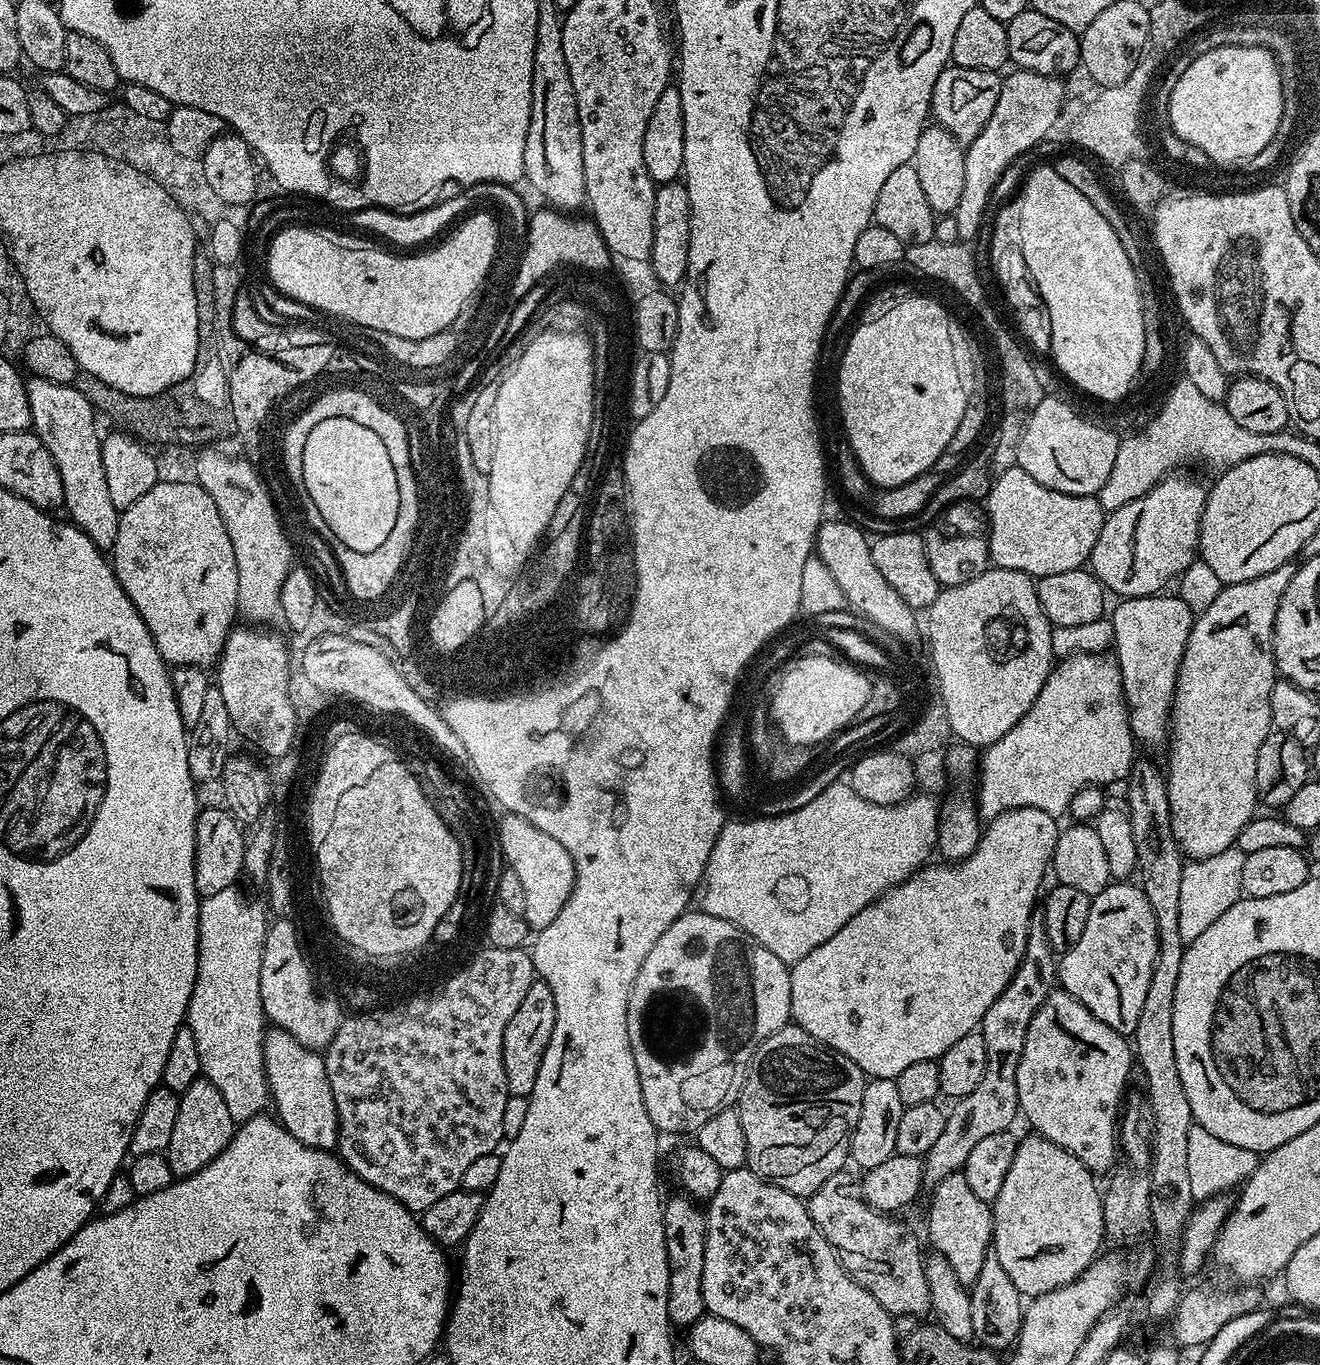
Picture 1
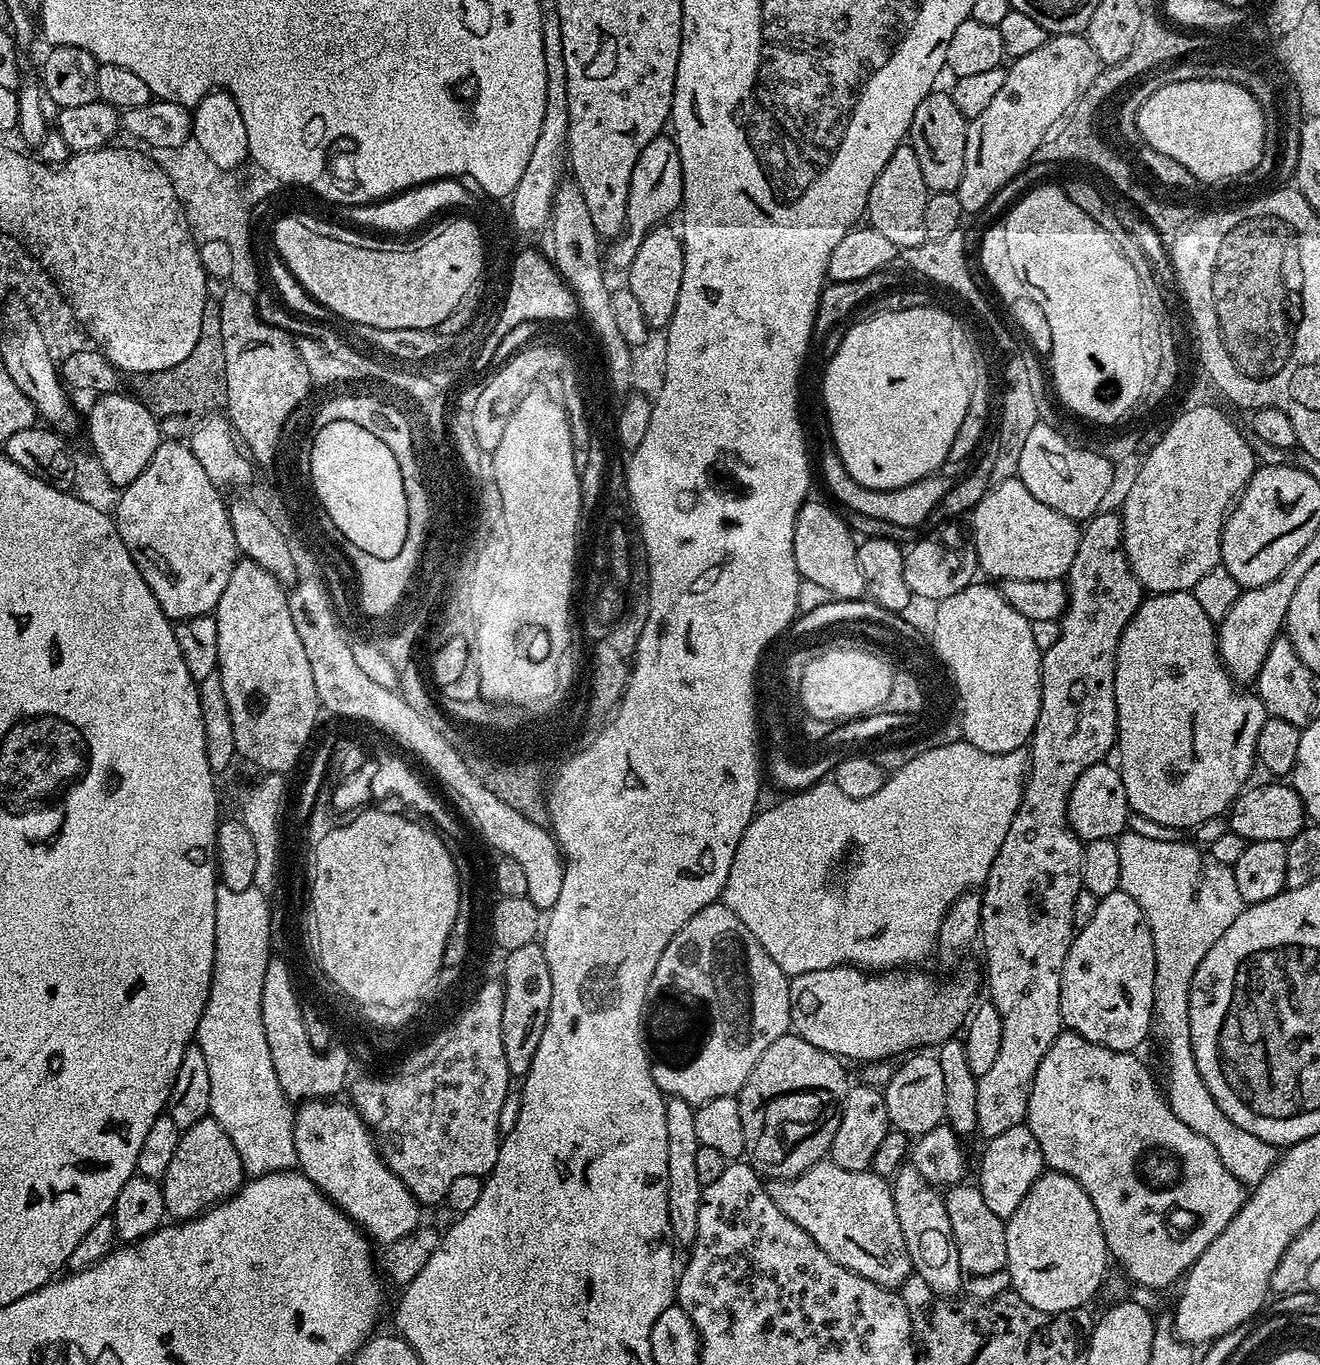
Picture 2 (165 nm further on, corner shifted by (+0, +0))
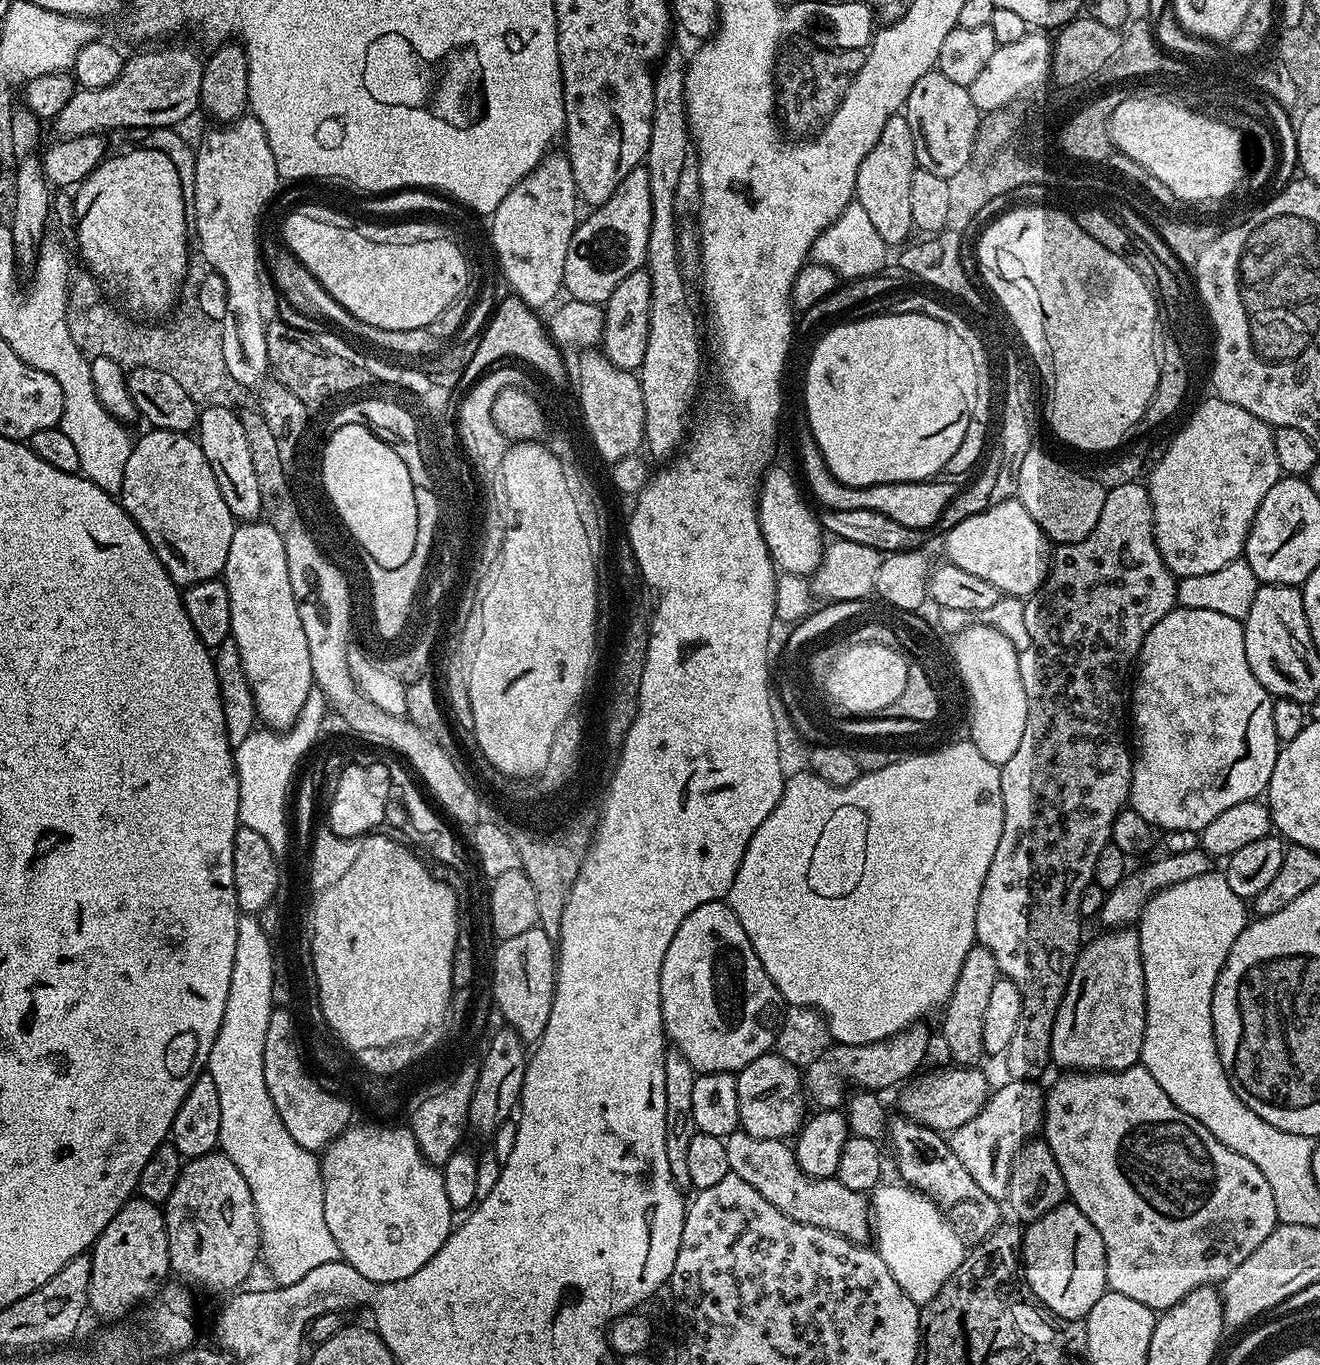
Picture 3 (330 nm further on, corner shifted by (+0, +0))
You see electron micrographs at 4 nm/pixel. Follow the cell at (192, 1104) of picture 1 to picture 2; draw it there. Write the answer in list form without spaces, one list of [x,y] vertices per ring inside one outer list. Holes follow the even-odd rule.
[[[214,1119],[194,1122],[194,1126],[181,1131],[178,1150],[174,1150],[174,1158],[162,1181],[165,1213],[176,1222],[191,1220],[208,1211],[213,1204],[236,1195],[245,1180],[242,1158],[238,1158],[230,1134],[226,1134]]]

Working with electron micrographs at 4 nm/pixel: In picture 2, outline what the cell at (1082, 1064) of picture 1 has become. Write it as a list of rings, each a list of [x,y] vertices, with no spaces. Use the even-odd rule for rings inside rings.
[[[1061,1031],[1034,1074],[1034,1086],[1028,1095],[1026,1123],[1034,1138],[1038,1138],[1038,1146],[1042,1146],[1045,1165],[1053,1172],[1061,1172],[1074,1178],[1074,1182],[1078,1182],[1078,1186],[1086,1190],[1090,1202],[1094,1202],[1094,1210],[1098,1214],[1104,1231],[1108,1255],[1115,1263],[1117,1260],[1124,1267],[1123,1275],[1133,1285],[1141,1284],[1144,1288],[1168,1288],[1176,1279],[1177,1283],[1192,1267],[1192,1263],[1204,1253],[1206,1246],[1210,1246],[1210,1242],[1214,1242],[1214,1238],[1218,1238],[1218,1234],[1222,1234],[1222,1230],[1230,1226],[1230,1222],[1245,1202],[1246,1188],[1238,1182],[1238,1178],[1228,1173],[1226,1166],[1222,1166],[1222,1158],[1218,1158],[1218,1150],[1214,1150],[1214,1146],[1210,1146],[1206,1138],[1194,1134],[1194,1130],[1190,1130],[1190,1126],[1186,1126],[1186,1122],[1182,1122],[1176,1117],[1174,1110],[1170,1110],[1161,1085],[1160,1088],[1156,1085],[1151,1070],[1138,1057],[1136,1052],[1119,1052],[1110,1050],[1106,1046],[1091,1044],[1077,1032]]]

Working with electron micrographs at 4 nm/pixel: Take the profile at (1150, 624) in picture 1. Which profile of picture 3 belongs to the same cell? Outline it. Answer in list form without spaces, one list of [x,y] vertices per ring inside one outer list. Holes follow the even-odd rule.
[[[1177,606],[1172,609],[1170,614],[1166,614],[1166,618],[1154,622],[1150,634],[1146,634],[1140,647],[1138,667],[1135,669],[1134,683],[1130,688],[1130,724],[1131,727],[1132,724],[1136,727],[1132,781],[1128,795],[1133,810],[1142,814],[1142,818],[1146,818],[1146,822],[1152,825],[1153,829],[1165,828],[1168,832],[1198,834],[1206,826],[1210,826],[1210,822],[1214,822],[1214,818],[1218,818],[1218,814],[1230,810],[1230,806],[1238,806],[1238,802],[1263,797],[1267,793],[1270,774],[1274,774],[1274,762],[1282,747],[1282,741],[1274,734],[1273,699],[1273,696],[1262,686],[1262,682],[1258,682],[1258,678],[1254,678],[1254,670],[1250,670],[1250,662],[1246,662],[1244,625],[1240,620],[1226,617],[1226,615],[1213,610]]]

